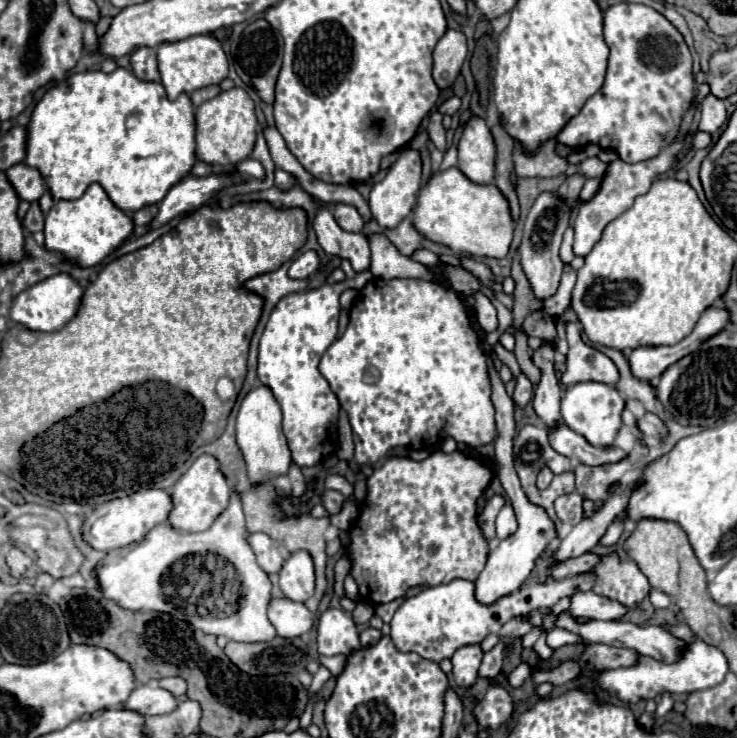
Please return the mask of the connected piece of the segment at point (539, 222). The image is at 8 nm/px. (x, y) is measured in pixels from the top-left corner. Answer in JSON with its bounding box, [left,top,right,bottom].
[519,194,571,300]

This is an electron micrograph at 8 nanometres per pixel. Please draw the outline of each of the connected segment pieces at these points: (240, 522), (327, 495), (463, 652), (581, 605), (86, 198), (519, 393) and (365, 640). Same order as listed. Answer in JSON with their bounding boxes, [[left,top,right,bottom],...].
[[95,488,277,642],[321,490,343,514],[451,644,483,688],[569,592,631,620],[45,184,133,266],[513,372,533,406],[359,628,383,646]]

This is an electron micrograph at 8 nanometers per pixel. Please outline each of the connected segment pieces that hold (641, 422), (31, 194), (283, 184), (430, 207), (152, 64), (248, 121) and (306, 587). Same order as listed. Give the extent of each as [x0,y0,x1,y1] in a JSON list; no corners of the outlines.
[[637,412,665,440],[7,164,45,202],[275,168,297,190],[413,168,515,258],[131,48,159,82],[195,88,257,166],[279,552,315,602]]

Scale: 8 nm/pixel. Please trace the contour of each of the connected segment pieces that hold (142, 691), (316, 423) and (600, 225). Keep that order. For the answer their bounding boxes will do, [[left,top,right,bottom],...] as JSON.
[[121,684,177,716],[257,269,373,468],[573,83,710,256]]

